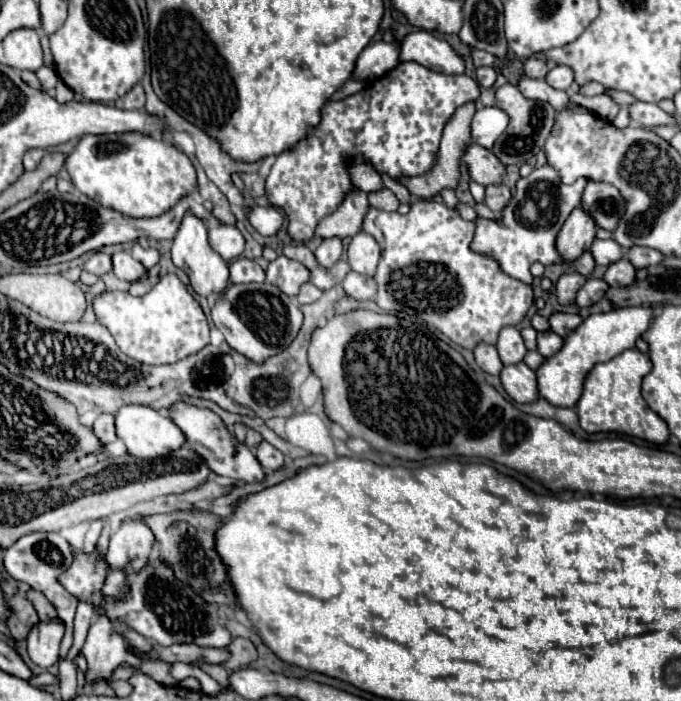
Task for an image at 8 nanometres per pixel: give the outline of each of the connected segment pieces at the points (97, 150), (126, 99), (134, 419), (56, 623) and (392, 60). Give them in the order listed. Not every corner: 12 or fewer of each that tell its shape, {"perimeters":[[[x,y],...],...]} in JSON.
{"perimeters":[[[145,133],[83,135],[65,163],[89,199],[157,217],[197,189]],[[137,83],[115,101],[119,109],[143,109],[143,87]],[[145,405],[121,407],[117,437],[139,459],[169,455],[185,433]],[[61,619],[39,621],[27,637],[35,665],[59,661],[65,633]],[[375,41],[361,51],[355,77],[373,81],[399,63],[399,45]]]}

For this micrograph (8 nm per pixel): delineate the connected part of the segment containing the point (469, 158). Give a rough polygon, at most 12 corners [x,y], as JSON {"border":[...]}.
{"border":[[471,143],[465,159],[475,183],[505,183],[507,167],[493,151]]}

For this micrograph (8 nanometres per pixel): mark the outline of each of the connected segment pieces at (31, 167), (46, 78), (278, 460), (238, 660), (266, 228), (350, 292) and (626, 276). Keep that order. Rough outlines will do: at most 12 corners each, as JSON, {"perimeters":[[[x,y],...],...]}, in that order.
{"perimeters":[[[31,149],[23,157],[25,171],[35,171],[45,151]],[[47,65],[37,71],[45,91],[59,81],[55,69]],[[263,441],[257,459],[265,469],[277,471],[285,457],[279,449]],[[233,639],[229,659],[221,663],[227,671],[247,667],[257,659],[249,639]],[[251,205],[245,217],[263,237],[283,225],[281,213],[271,205]],[[353,271],[345,277],[347,297],[357,301],[373,299],[373,279]],[[627,257],[607,267],[609,287],[627,287],[637,269]]]}

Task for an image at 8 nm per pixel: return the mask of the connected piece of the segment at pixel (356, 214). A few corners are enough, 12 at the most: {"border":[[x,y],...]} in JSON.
{"border":[[353,191],[317,225],[321,239],[355,237],[371,205]]}

